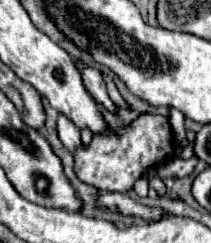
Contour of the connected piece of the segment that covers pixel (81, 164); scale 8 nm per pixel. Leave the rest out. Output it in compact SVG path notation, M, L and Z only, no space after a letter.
M142 112L136 120L132 120L128 126L120 130L108 126L108 134L94 134L92 142L88 146L76 148L72 156L74 156L74 172L82 182L96 186L100 190L130 192L136 180L142 178L148 168L166 164L168 160L174 158L174 152L176 142L168 116Z

